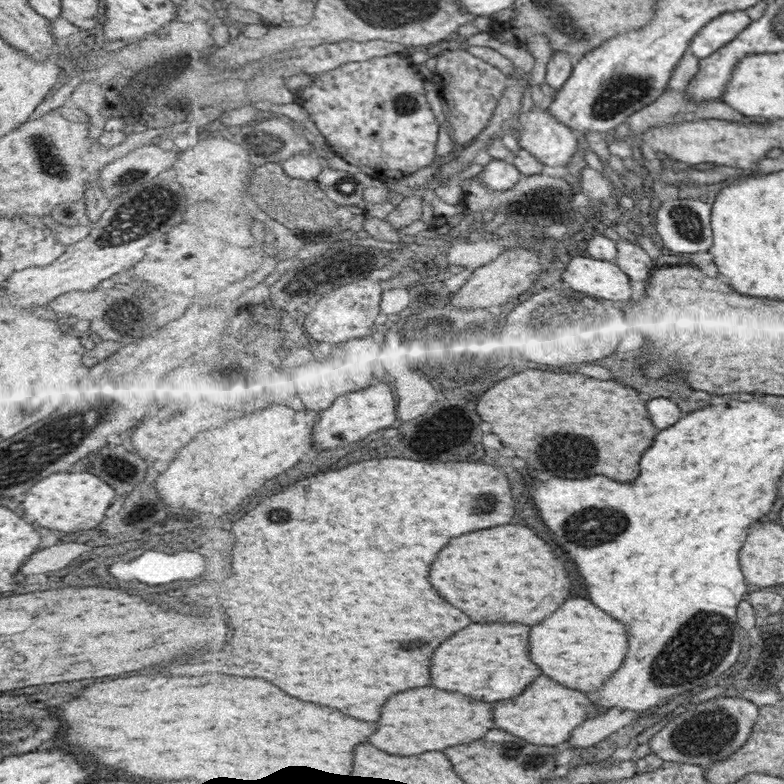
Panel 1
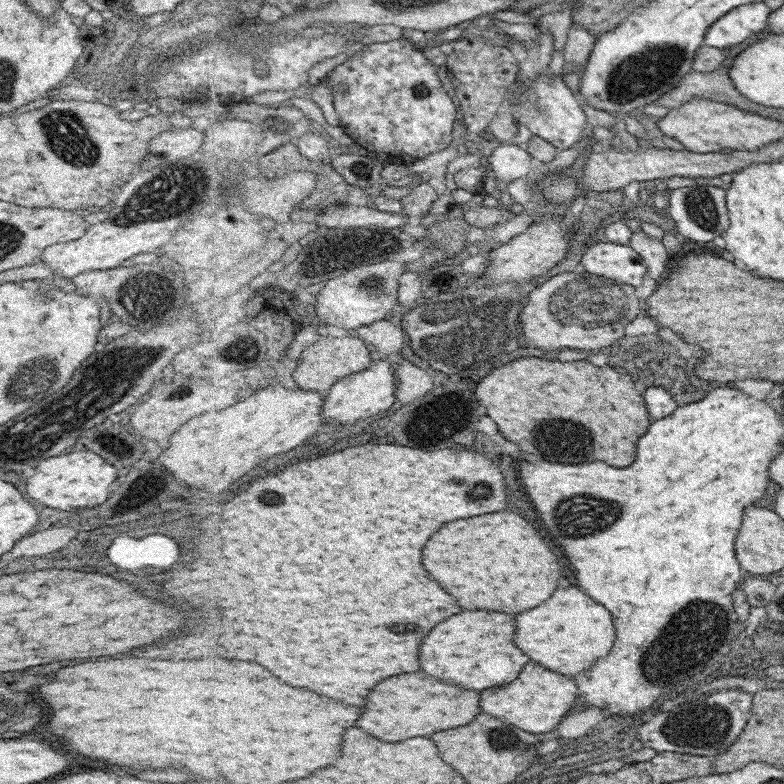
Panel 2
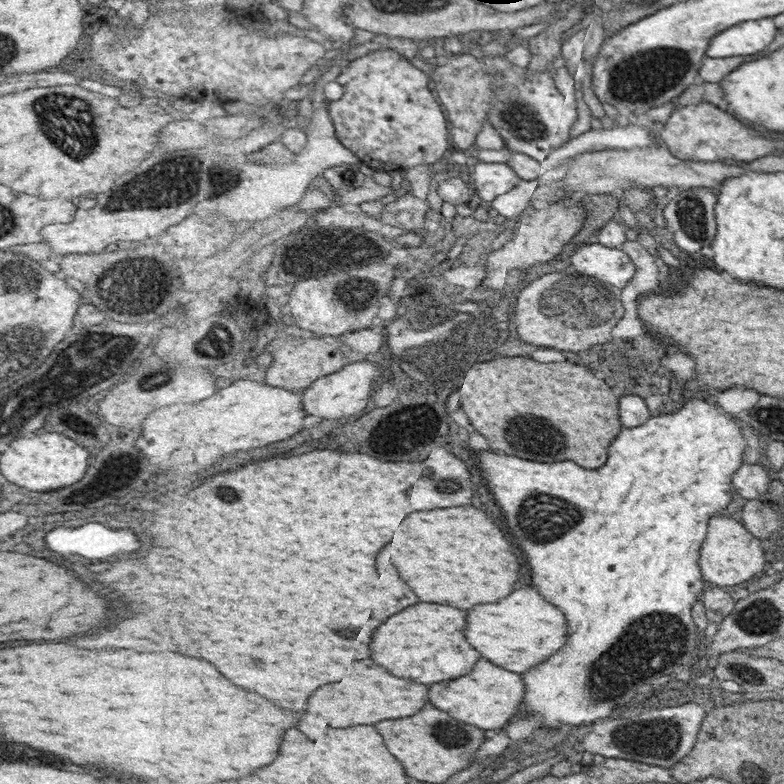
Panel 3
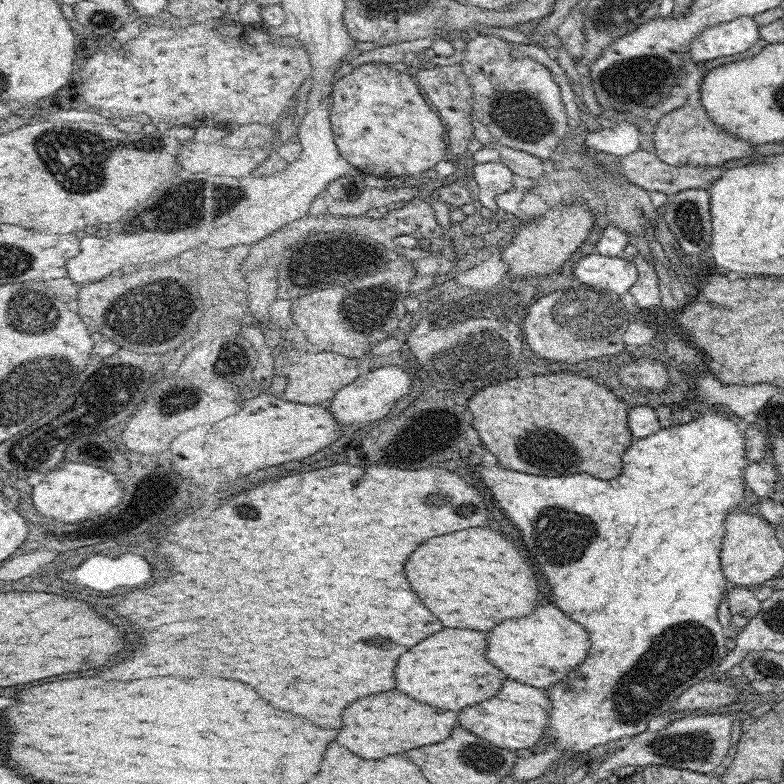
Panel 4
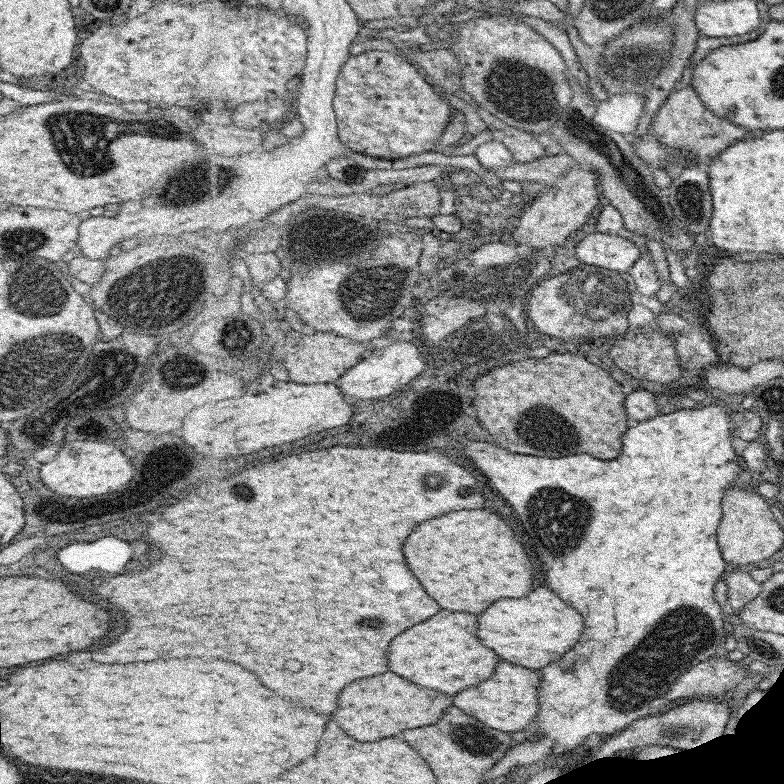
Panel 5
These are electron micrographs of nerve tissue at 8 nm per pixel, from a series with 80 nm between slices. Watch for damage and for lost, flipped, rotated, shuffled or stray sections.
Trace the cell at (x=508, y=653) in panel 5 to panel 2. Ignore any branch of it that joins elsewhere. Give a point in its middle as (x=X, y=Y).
(x=569, y=635)

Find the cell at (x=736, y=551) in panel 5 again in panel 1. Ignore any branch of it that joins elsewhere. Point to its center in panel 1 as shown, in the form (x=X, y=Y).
(x=773, y=557)

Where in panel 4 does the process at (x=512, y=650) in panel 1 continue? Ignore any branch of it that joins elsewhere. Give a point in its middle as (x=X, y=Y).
(x=453, y=670)

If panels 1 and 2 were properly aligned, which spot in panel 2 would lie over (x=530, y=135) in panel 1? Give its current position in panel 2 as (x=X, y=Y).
(x=549, y=121)

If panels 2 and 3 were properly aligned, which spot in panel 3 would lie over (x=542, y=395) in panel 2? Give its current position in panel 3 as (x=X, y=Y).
(x=522, y=394)

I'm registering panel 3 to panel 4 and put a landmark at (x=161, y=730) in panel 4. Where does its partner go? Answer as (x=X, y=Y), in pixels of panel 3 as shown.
(x=115, y=702)

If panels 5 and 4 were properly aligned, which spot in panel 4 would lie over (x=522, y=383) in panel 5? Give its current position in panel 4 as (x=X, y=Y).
(x=517, y=400)

